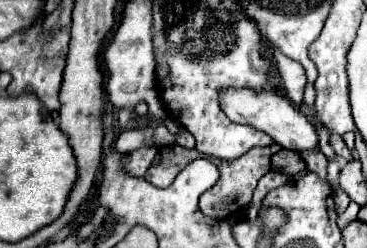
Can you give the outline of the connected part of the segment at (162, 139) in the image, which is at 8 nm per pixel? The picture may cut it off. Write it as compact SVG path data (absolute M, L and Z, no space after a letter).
M159 125L159 127L155 129L155 143L157 143L159 147L167 147L167 145L175 143L175 135L173 135L165 125Z

